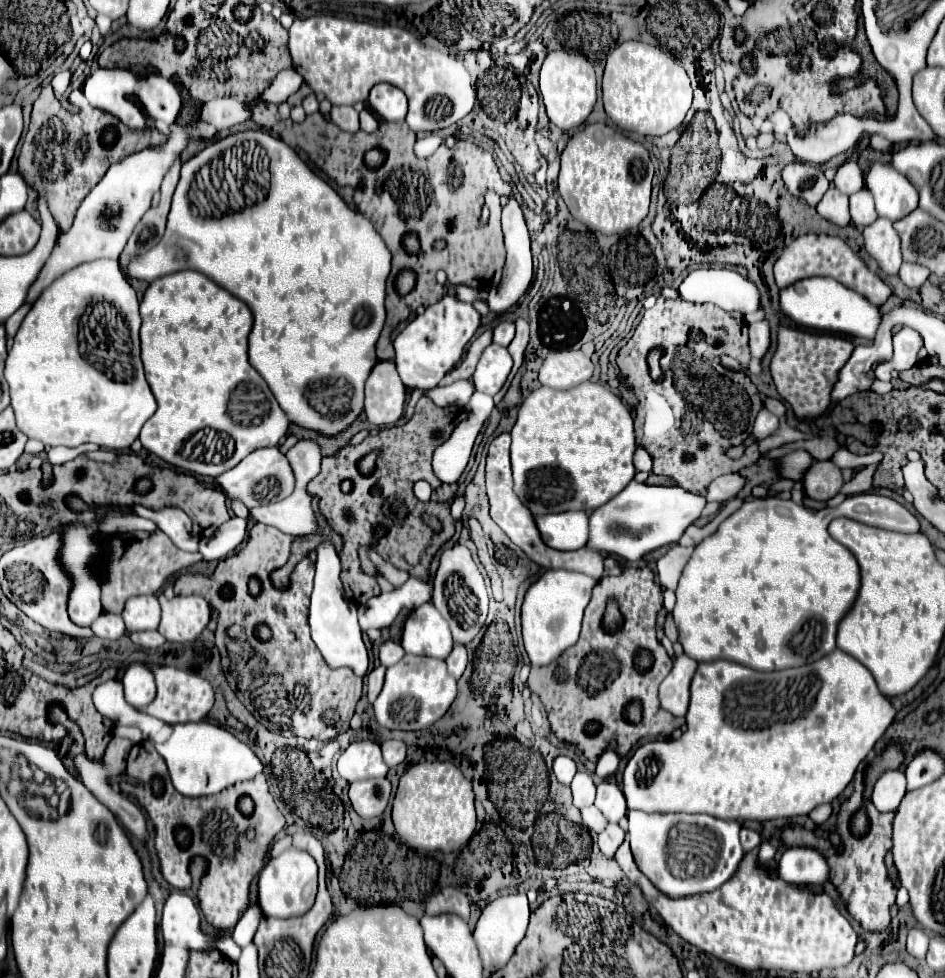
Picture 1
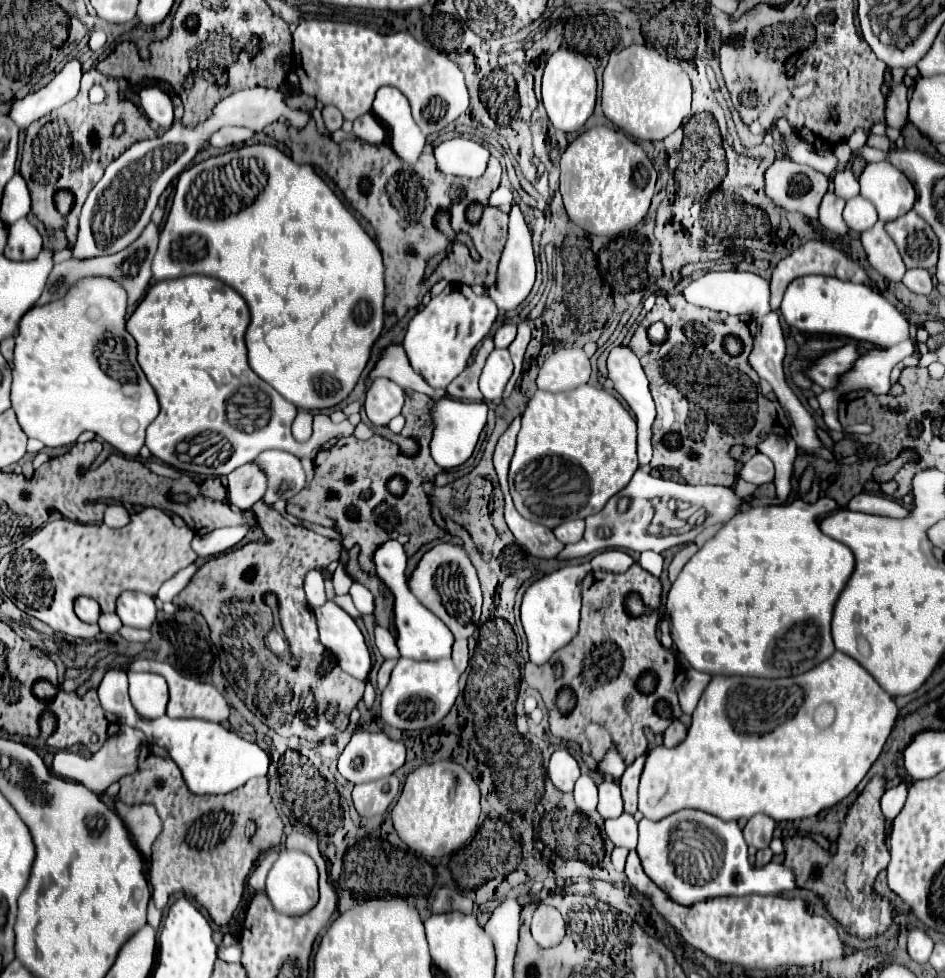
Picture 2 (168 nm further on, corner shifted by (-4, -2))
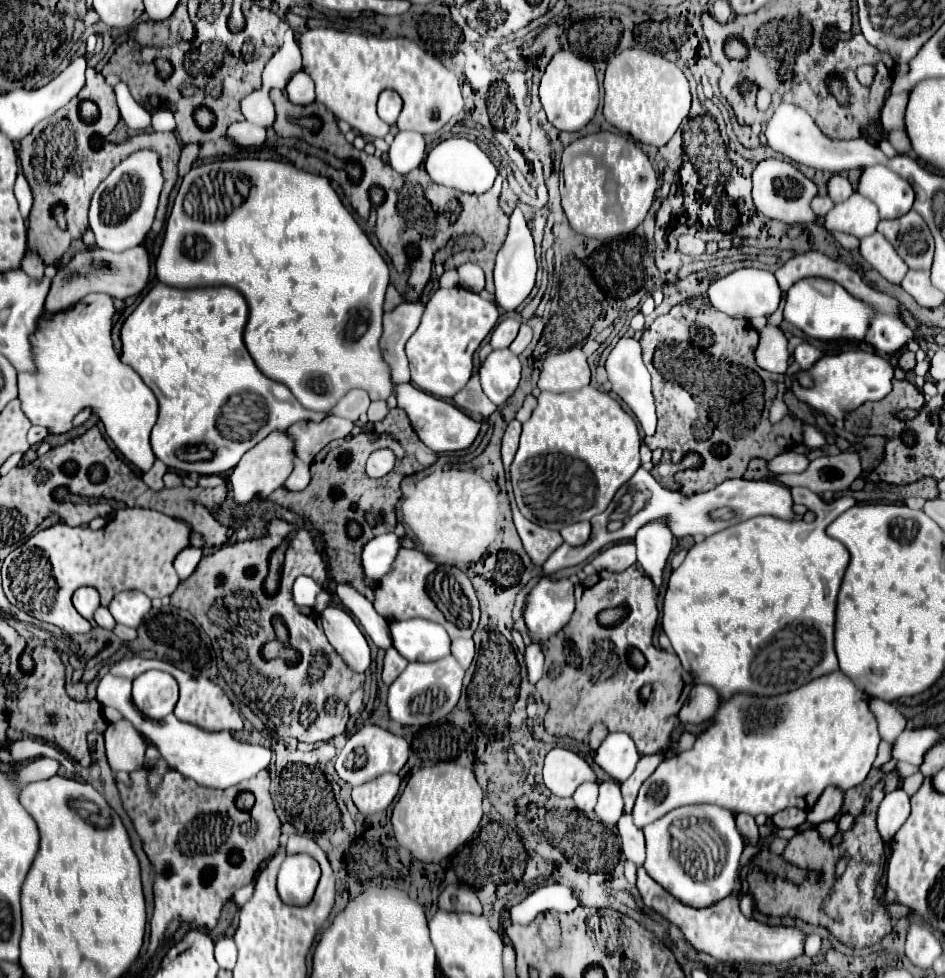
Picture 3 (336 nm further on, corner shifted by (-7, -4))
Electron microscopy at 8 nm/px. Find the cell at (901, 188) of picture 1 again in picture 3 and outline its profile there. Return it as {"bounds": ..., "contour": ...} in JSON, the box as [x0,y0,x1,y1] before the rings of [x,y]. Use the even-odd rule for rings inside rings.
{"bounds":[858,164,914,220],"contour":[[[880,164],[862,170],[858,192],[878,206],[880,218],[884,220],[904,216],[914,204],[912,186],[896,172]]]}

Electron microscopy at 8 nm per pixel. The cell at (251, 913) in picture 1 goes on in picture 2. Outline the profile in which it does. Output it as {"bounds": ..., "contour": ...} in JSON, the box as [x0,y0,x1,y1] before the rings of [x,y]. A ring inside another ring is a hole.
{"bounds":[219,944,241,962],"contour":[[[231,944],[229,947],[219,947],[219,958],[225,962],[241,962],[241,948],[239,944]]]}

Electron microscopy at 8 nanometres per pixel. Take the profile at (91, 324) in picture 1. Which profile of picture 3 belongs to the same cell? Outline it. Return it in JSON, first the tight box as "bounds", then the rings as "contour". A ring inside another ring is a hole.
{"bounds":[18,294,158,472],"contour":[[[88,294],[88,298],[82,298],[76,302],[76,306],[52,314],[42,326],[36,330],[36,336],[32,336],[32,344],[36,346],[36,366],[38,370],[34,374],[18,374],[18,396],[22,400],[22,410],[30,418],[32,424],[50,428],[52,434],[62,434],[72,428],[72,418],[86,406],[92,408],[92,412],[98,414],[98,418],[104,422],[106,432],[110,440],[116,444],[116,448],[124,454],[126,460],[130,460],[134,466],[138,466],[142,472],[148,472],[154,466],[154,452],[150,448],[150,430],[158,416],[158,402],[152,394],[152,390],[142,382],[142,378],[130,370],[130,366],[122,364],[118,354],[112,346],[112,314],[114,314],[114,302],[108,294]]]}

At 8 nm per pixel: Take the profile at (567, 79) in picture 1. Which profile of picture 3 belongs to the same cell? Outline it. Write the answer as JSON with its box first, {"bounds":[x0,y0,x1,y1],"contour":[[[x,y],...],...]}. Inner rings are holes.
{"bounds":[540,52,598,132],"contour":[[[558,52],[550,60],[540,80],[540,102],[550,124],[558,130],[574,132],[588,124],[598,108],[598,80],[590,62],[574,56],[572,52]]]}

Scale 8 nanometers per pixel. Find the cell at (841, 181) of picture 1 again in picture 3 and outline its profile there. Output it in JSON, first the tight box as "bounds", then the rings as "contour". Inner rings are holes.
{"bounds":[828,174,854,204],"contour":[[[834,174],[834,176],[828,180],[828,196],[834,200],[834,204],[844,202],[846,198],[850,198],[852,192],[854,192],[854,190],[852,190],[852,186],[850,186],[850,182],[848,182],[846,176]]]}

